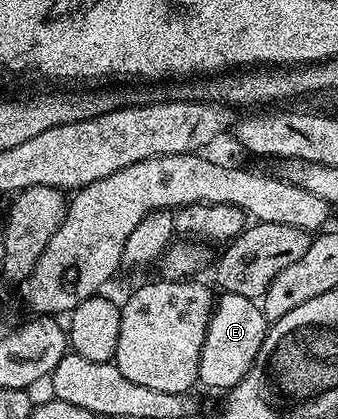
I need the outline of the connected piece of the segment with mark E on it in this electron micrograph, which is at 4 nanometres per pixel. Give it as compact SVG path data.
M221 293L212 307L212 319L206 328L206 340L202 344L198 364L198 382L202 387L227 392L250 372L250 364L262 348L262 340L268 334L269 323L264 319L263 309L253 299Z

